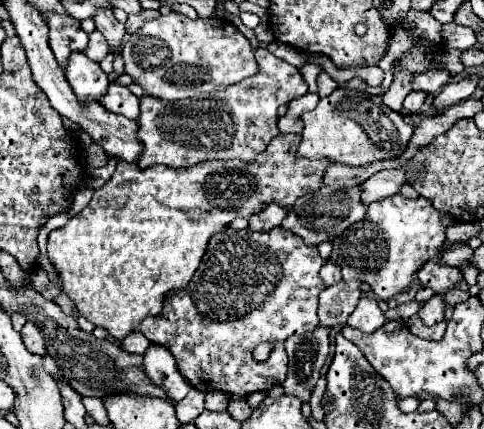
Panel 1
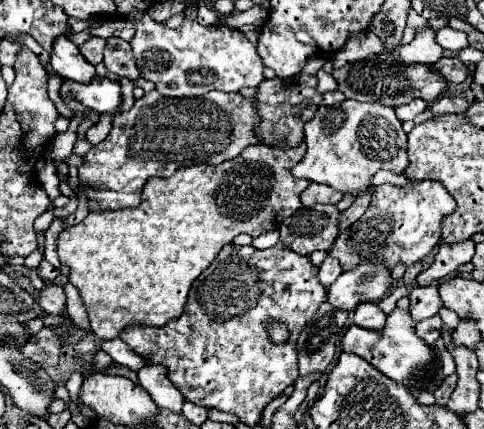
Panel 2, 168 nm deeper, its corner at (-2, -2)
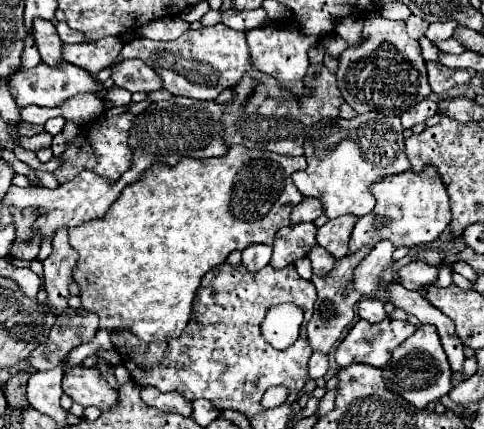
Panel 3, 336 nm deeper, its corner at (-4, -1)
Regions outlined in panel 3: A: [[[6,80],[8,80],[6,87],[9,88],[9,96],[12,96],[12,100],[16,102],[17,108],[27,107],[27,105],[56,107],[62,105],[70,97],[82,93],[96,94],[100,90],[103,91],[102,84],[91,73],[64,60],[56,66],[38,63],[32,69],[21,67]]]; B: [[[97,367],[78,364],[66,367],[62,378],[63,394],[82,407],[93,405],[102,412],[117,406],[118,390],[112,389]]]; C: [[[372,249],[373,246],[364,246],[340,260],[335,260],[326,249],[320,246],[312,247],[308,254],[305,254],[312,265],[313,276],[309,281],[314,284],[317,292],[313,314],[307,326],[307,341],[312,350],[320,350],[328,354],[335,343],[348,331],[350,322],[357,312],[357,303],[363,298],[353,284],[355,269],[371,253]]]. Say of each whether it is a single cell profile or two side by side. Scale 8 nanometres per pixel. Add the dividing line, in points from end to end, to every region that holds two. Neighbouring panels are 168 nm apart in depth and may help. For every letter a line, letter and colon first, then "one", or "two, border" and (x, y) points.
A: one
B: one
C: two, border (335, 260), (325, 276), (313, 275)

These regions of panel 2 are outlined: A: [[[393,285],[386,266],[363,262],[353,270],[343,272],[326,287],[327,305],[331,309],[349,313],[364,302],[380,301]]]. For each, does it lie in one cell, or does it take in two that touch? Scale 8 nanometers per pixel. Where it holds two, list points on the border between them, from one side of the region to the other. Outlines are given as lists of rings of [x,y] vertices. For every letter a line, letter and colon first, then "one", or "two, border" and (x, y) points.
A: one

